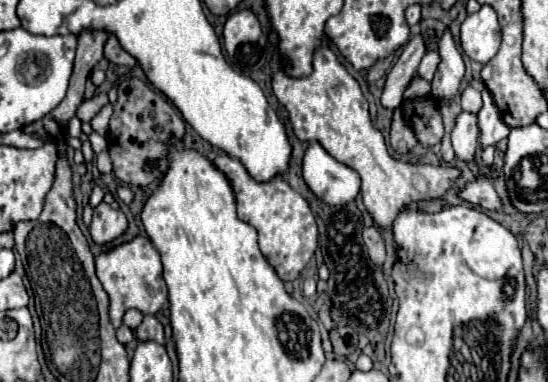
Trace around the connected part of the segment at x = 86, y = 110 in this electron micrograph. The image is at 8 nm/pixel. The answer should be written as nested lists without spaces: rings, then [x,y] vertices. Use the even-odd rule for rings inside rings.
[[[99,92],[97,96],[93,96],[91,100],[85,100],[79,110],[77,110],[77,116],[83,120],[83,122],[91,122],[91,118],[107,104],[107,94],[105,92]]]

